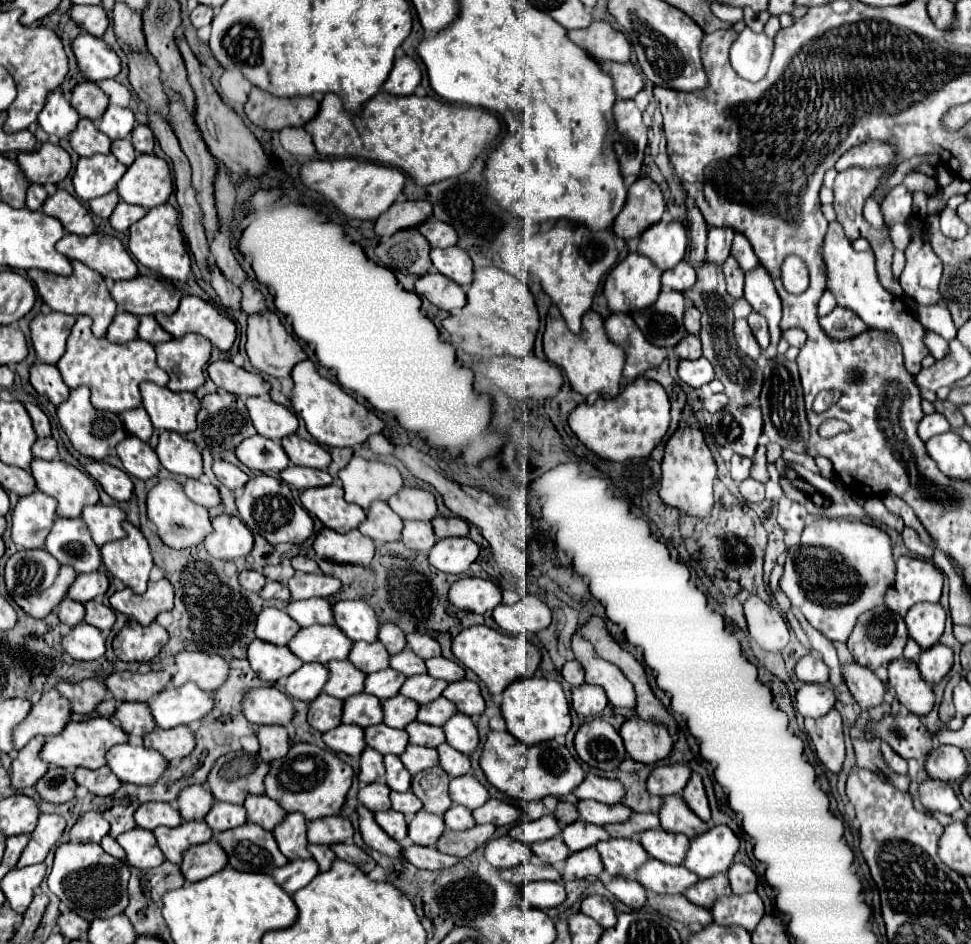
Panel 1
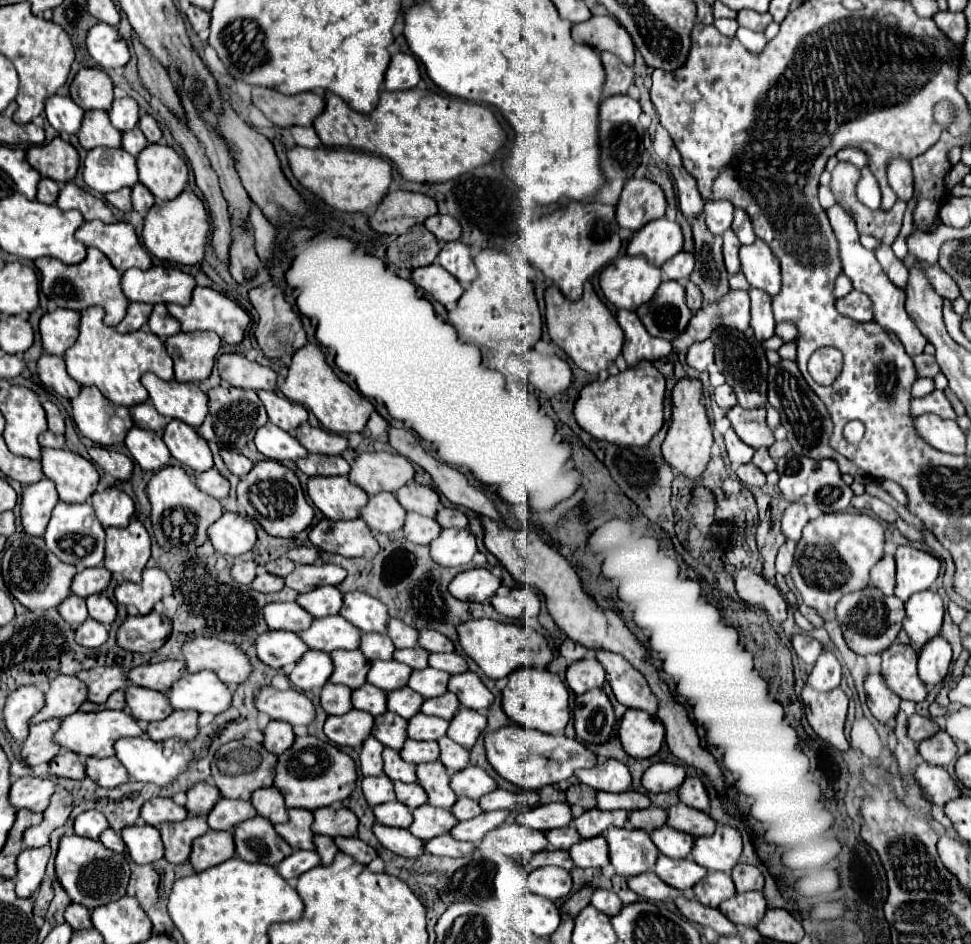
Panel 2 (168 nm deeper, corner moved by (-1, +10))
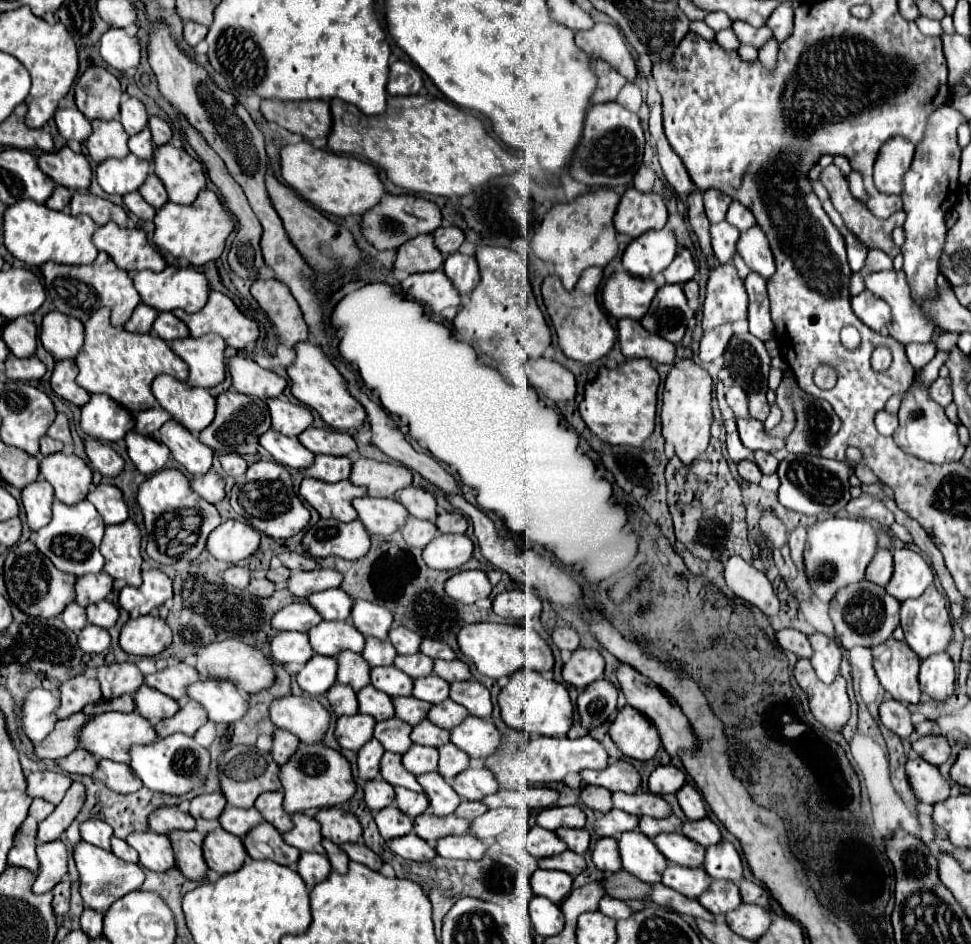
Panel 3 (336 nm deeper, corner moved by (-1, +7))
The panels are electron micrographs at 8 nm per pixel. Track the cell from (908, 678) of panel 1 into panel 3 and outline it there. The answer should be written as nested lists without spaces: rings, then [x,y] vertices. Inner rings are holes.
[[[889,638],[885,644],[873,646],[873,668],[881,686],[899,702],[919,704],[921,688],[919,688],[919,658],[907,646],[907,642],[899,642]]]

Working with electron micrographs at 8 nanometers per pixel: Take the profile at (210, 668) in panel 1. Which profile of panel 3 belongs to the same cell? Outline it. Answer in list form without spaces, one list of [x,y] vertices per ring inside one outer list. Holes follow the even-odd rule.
[[[223,640],[223,642],[211,642],[209,646],[201,646],[197,650],[197,672],[203,678],[217,678],[217,680],[231,680],[239,690],[253,694],[269,688],[273,684],[273,662],[259,650],[239,642],[239,640]]]

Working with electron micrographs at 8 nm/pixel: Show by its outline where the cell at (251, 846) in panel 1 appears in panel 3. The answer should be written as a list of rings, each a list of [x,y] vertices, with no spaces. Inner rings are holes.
[[[261,822],[249,830],[249,834],[243,838],[243,846],[245,852],[255,860],[273,860],[289,868],[295,868],[301,854],[297,848],[287,846],[281,834],[269,822]]]

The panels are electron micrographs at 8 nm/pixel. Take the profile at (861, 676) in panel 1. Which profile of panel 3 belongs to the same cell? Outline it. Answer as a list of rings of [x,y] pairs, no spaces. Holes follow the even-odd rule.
[[[893,698],[883,700],[879,706],[879,722],[901,738],[907,738],[913,732],[913,724],[909,716],[911,716],[909,708],[905,704],[899,704]]]

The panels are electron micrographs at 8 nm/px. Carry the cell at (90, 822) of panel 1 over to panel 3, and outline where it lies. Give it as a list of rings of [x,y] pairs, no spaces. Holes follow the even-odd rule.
[[[89,818],[85,824],[79,826],[79,832],[81,832],[81,840],[85,840],[89,844],[95,844],[103,850],[109,850],[109,838],[113,836],[113,830],[103,820]]]

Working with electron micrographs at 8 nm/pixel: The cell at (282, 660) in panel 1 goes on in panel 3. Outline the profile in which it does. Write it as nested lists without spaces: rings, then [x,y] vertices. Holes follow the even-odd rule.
[[[277,632],[271,640],[271,654],[269,656],[277,664],[287,664],[287,662],[305,664],[313,656],[313,650],[309,646],[307,634]]]

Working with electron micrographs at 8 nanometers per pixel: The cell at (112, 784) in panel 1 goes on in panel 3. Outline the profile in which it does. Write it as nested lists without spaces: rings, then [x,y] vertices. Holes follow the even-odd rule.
[[[99,760],[97,772],[103,774],[105,786],[119,794],[129,794],[143,786],[143,782],[135,774],[131,774],[131,768],[127,764],[119,764],[113,760]]]

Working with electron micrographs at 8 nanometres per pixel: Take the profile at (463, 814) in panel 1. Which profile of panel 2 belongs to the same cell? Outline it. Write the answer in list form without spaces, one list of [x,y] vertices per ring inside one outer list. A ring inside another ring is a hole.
[[[461,797],[461,799],[457,799],[457,803],[453,805],[451,813],[453,813],[459,821],[465,821],[465,819],[473,819],[473,817],[481,815],[483,809],[479,807],[477,801],[473,801],[473,799],[469,799],[469,797]]]

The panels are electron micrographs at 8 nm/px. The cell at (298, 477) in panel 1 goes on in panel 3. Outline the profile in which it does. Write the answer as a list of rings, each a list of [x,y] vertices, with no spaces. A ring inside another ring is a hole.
[[[315,456],[315,462],[305,474],[323,482],[347,480],[351,474],[351,460],[347,456]]]

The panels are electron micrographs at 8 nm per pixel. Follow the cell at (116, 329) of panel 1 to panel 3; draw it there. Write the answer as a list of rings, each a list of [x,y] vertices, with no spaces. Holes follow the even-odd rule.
[[[139,304],[131,316],[131,320],[125,324],[125,330],[127,332],[151,332],[151,326],[157,318],[157,310],[145,306],[145,304]]]

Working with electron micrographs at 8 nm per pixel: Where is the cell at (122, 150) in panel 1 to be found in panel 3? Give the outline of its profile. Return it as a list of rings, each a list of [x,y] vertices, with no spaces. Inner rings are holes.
[[[147,128],[129,138],[129,150],[131,150],[131,154],[135,154],[141,160],[149,160],[151,162],[153,148],[155,148],[155,144],[153,144],[151,132]]]

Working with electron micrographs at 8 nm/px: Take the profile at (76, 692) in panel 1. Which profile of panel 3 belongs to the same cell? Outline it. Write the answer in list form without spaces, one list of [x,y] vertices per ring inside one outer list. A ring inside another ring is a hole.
[[[131,662],[123,664],[111,664],[111,666],[99,666],[97,668],[97,680],[101,684],[101,692],[105,700],[133,694],[143,684],[143,674],[139,668]]]

